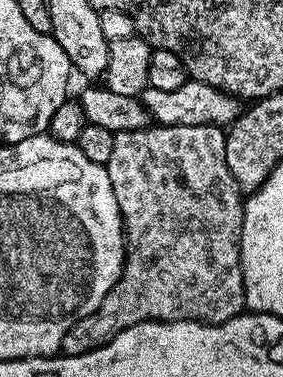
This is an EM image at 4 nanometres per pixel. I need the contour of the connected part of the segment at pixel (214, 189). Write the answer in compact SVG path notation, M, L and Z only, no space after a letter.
M148 125L136 131L116 131L113 137L113 153L105 164L109 173L109 181L113 185L113 193L117 197L117 203L121 209L123 218L123 233L125 236L125 254L123 256L123 272L118 281L109 289L105 301L89 317L77 321L63 338L61 348L64 355L80 355L89 353L101 345L105 345L117 333L129 329L138 323L172 323L178 319L197 319L201 323L224 323L234 317L242 315L245 311L243 302L243 270L239 260L239 238L241 237L241 225L243 224L244 196L239 187L233 181L233 173L229 173L229 165L225 161L225 141L227 140L222 126L212 125L179 125L162 126Z

